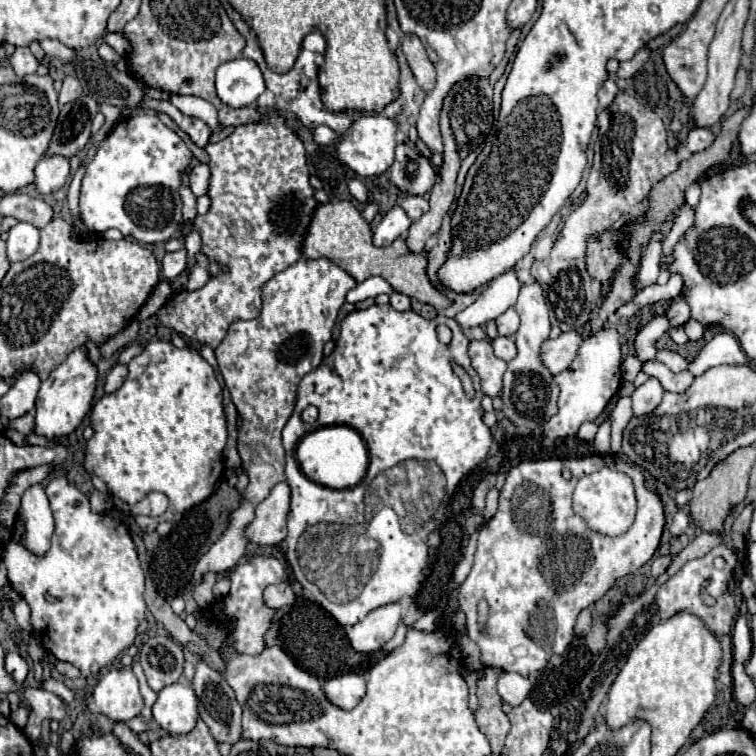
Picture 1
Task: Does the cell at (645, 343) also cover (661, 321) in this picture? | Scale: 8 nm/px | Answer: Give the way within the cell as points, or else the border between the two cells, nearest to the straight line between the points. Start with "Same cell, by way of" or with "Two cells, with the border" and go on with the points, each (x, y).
Same cell, by way of (651, 332)

